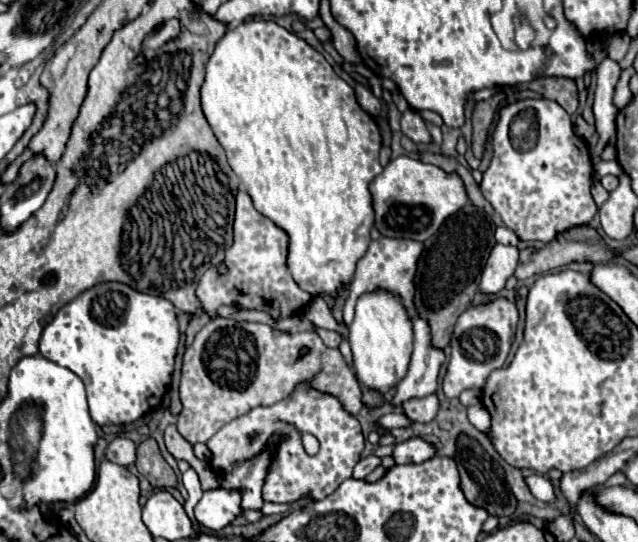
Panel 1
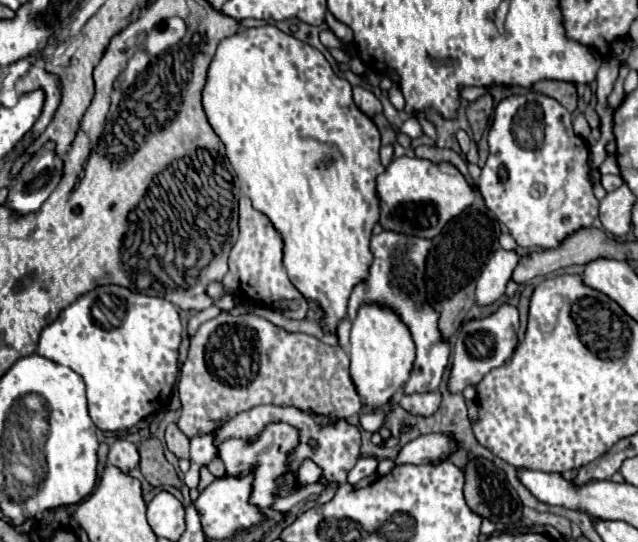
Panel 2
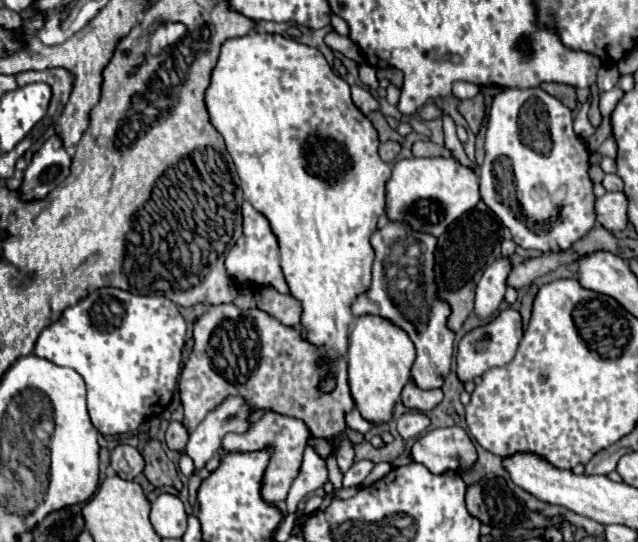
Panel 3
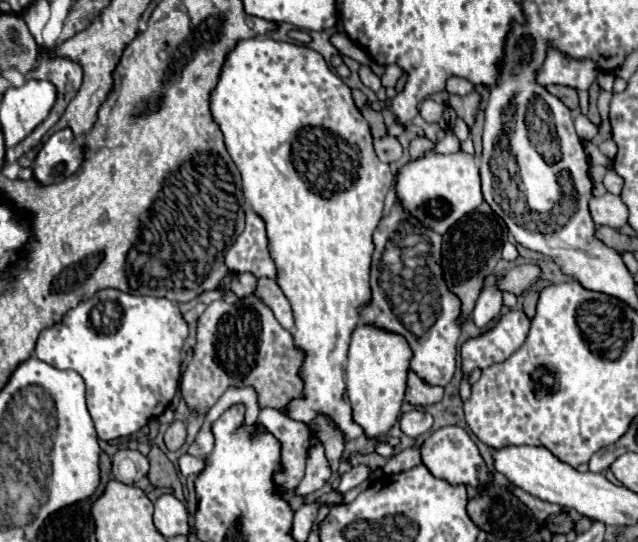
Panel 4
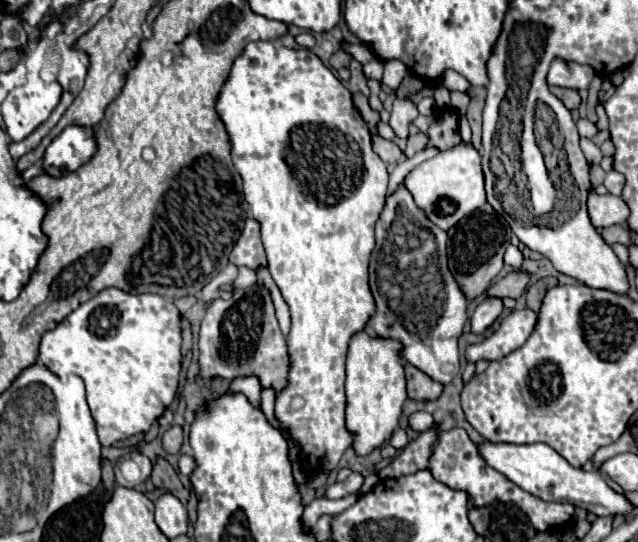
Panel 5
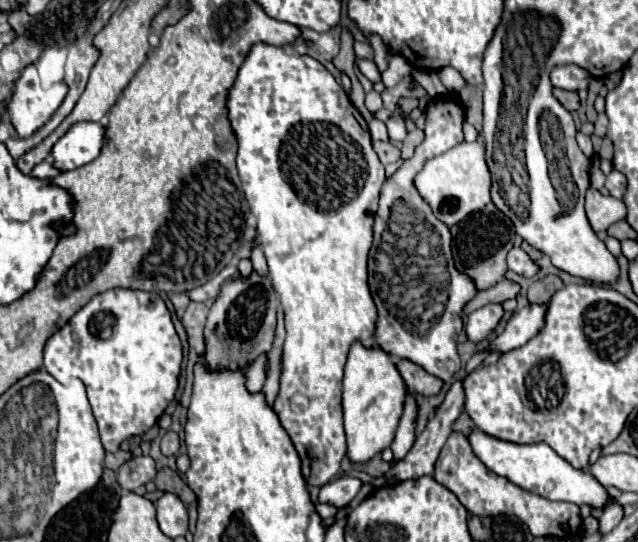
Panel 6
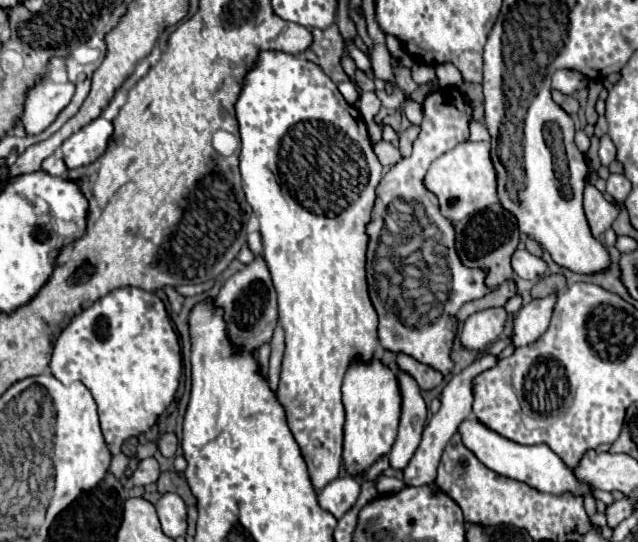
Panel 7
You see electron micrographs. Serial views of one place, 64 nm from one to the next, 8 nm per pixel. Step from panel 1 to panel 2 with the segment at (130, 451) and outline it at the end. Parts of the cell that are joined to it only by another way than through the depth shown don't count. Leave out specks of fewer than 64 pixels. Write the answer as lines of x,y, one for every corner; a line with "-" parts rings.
116,440
112,446
110,446
110,452
108,452
108,464
112,466
118,466
122,472
130,472
132,468
138,466
138,450
132,442
128,440

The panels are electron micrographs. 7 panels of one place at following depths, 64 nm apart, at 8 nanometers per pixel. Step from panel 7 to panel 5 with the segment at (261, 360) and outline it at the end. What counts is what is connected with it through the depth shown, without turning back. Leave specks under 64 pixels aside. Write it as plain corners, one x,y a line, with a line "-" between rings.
254,376
244,380
232,380
226,388
226,394
244,394
254,408
260,406
260,382

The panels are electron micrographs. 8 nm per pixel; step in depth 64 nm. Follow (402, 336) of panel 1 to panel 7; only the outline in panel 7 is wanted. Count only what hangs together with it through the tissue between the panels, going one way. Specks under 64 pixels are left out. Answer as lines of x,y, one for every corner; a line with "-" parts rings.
356,356
350,362
344,376
342,402
346,410
342,458
348,472
358,474
370,468
382,454
388,454
396,440
396,428
398,428
400,406
402,406
402,394
400,394
396,372
376,356
370,360

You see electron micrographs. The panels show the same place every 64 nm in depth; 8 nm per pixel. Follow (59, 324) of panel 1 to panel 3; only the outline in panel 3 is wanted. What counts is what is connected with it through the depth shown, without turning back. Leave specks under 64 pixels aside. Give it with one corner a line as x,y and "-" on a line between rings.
98,288
94,292
90,292
86,298
82,298
76,306
70,306
62,312
62,316
46,326
42,330
42,334
38,336
38,342
36,342
36,356
40,358
46,358
58,366
68,366
68,368
74,368
86,382
86,388
88,388
88,412
90,412
90,418
92,418
92,424
94,428
108,436
108,434
124,434
124,432
132,432
136,430
146,418
150,416
156,416
160,414
162,410
166,410
166,406
170,404
172,400
172,394
174,394
174,388
178,384
178,376
180,376
180,352
182,352
182,346
184,346
184,336
186,336
186,322
184,318
180,316
178,312
178,306
172,304
168,298
164,296
140,296
140,294
130,294
126,290
120,290
120,288

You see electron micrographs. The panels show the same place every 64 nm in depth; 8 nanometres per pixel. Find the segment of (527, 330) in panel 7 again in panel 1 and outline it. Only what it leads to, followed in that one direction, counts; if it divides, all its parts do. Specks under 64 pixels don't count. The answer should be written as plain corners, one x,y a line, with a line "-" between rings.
496,296
484,304
472,304
468,310
464,310
458,316
458,322
454,326
452,340
450,340
452,354
450,354
446,376
442,382
442,390
446,398
458,398
460,392
468,388
482,390
486,386
490,372
496,368
502,368
502,364
508,358
512,338
514,338
512,324
516,322
518,322
516,304
502,296

